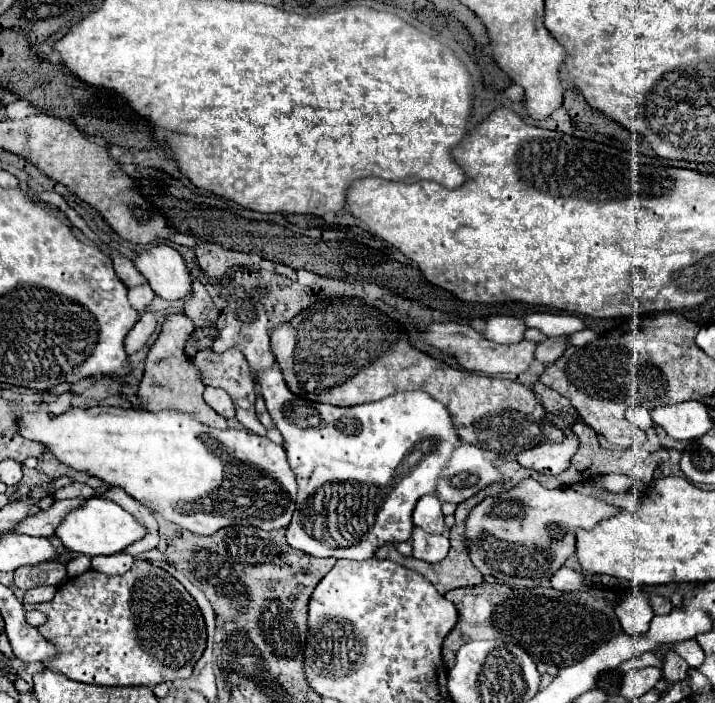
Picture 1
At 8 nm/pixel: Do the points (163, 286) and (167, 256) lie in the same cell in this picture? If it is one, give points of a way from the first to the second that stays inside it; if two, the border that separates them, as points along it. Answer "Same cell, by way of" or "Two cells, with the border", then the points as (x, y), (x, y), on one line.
Same cell, by way of (162, 271)

